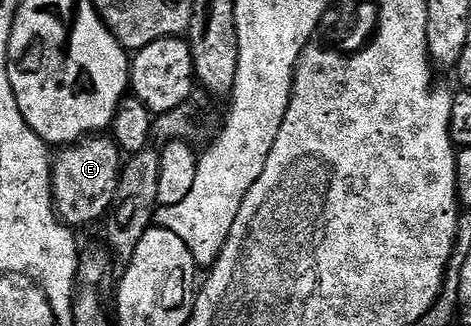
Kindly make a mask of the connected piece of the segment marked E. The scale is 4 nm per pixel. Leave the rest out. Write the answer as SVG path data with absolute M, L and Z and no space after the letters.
M92 135L82 141L75 142L58 150L53 161L51 171L51 194L55 200L55 211L60 221L65 225L78 227L78 225L91 225L94 221L102 222L111 212L115 204L119 175L121 172L121 150L110 136Z

